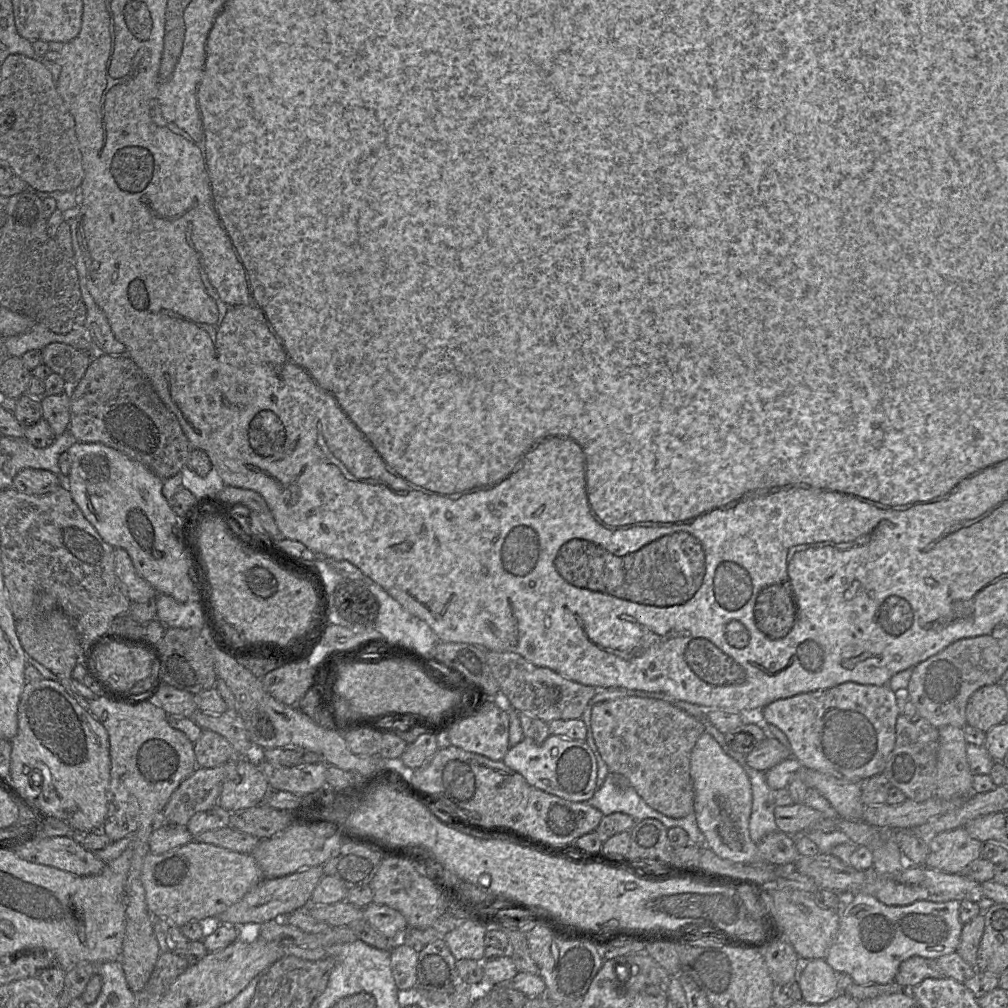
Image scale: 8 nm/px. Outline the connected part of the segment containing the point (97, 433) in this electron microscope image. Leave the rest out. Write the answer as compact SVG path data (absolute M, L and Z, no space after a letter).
M102 354L92 358L84 376L76 385L68 387L68 390L69 431L78 442L102 443L114 448L140 462L161 479L176 475L186 465L191 446L178 418L163 403L145 374L127 354Z

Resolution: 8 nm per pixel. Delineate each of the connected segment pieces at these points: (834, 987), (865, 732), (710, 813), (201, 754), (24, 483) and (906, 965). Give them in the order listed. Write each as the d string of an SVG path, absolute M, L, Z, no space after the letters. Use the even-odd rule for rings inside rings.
M812 959L802 972L799 987L803 1001L821 1005L838 994L838 974L825 959Z
M846 682L835 687L801 693L779 699L762 709L765 724L772 724L787 736L791 757L809 769L846 782L862 782L882 774L895 746L896 721L899 716L896 694L887 685L861 685Z
M704 732L696 741L690 754L690 775L694 790L694 813L697 824L707 839L707 847L718 857L736 863L765 863L760 860L757 844L749 833L752 811L752 789L749 777L743 767L727 755L713 736Z
M202 729L199 738L193 743L193 750L197 766L203 768L217 767L236 756L226 738L208 729Z
M26 468L13 479L12 487L28 495L44 495L54 492L61 486L58 475L44 469Z
M912 956L900 964L894 981L900 984L904 990L909 990L926 978L943 977L945 975L936 959Z

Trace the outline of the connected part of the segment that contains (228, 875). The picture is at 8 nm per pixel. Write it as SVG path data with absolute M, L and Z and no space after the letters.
M195 840L161 854L149 853L142 865L141 881L146 902L153 918L164 918L177 927L192 920L207 920L208 927L215 918L242 899L264 875L250 854Z

